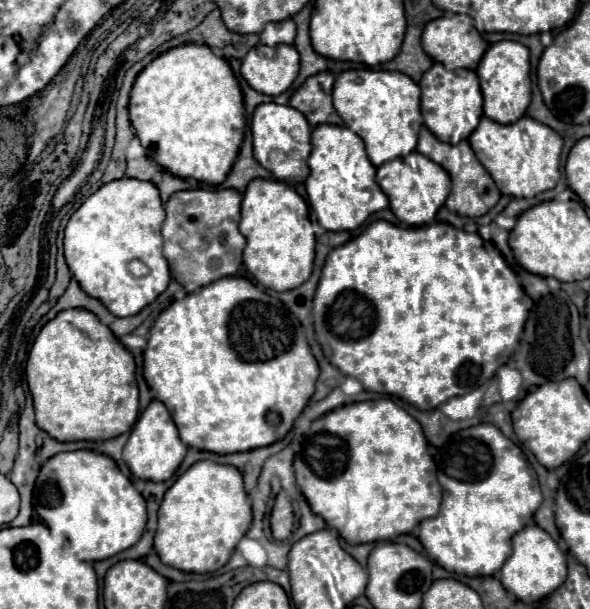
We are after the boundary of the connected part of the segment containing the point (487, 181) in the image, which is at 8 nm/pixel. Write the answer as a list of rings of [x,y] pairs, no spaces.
[[[422,127],[420,135],[418,135],[418,153],[424,153],[428,159],[436,161],[438,165],[442,165],[450,179],[452,179],[452,191],[446,199],[446,207],[462,217],[480,217],[484,213],[488,213],[500,199],[500,191],[496,189],[496,183],[492,181],[492,177],[488,177],[488,171],[480,165],[480,161],[476,161],[476,155],[472,153],[472,147],[468,145],[468,141],[460,141],[458,145],[448,145],[438,141],[426,127]]]

